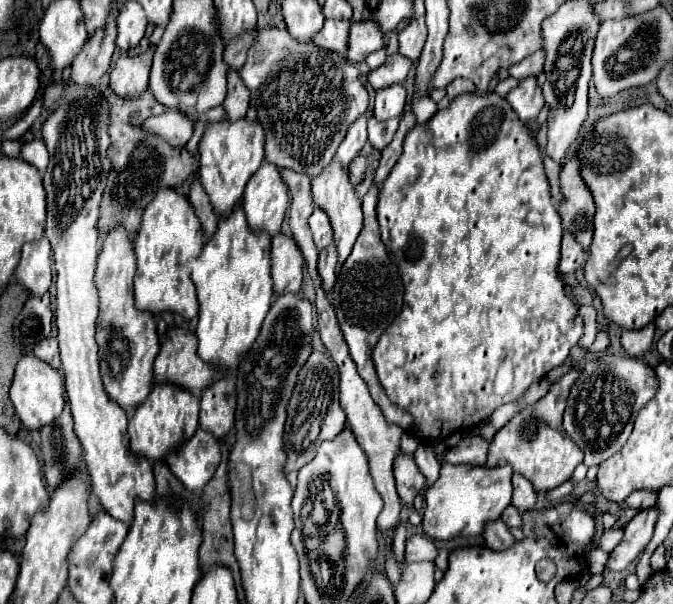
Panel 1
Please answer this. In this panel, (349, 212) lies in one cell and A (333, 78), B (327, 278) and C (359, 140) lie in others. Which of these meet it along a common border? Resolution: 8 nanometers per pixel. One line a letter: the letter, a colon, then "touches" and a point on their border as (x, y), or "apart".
A: touches (323, 169)
B: touches (336, 258)
C: touches (339, 164)

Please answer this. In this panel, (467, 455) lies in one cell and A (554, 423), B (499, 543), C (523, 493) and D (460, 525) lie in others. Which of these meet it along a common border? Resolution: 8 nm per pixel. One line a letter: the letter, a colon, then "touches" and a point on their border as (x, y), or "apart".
A: touches (487, 453)
B: apart
C: apart
D: touches (462, 464)

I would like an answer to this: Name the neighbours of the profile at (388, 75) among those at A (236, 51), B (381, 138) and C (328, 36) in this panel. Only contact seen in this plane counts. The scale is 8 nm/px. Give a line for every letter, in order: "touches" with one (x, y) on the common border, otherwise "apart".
A: apart
B: apart
C: apart

